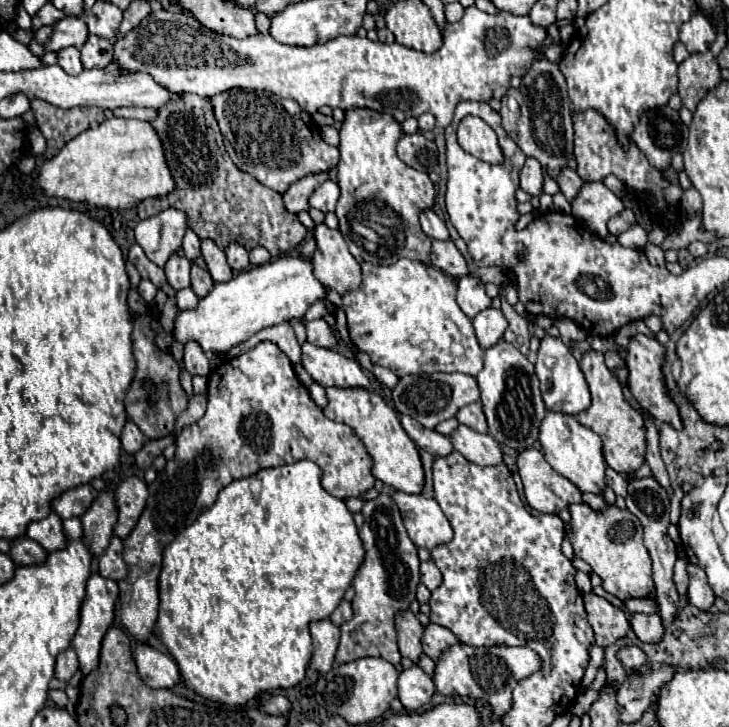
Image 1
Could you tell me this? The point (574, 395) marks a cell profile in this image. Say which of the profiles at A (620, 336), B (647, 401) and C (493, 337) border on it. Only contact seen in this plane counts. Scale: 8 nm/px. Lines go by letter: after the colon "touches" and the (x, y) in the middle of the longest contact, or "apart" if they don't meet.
A: apart
B: apart
C: apart

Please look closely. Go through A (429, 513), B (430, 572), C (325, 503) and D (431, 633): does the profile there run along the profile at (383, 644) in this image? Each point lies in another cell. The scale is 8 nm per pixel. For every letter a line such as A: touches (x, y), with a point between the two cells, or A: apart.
A: touches (402, 520)
B: touches (419, 572)
C: touches (363, 556)
D: apart

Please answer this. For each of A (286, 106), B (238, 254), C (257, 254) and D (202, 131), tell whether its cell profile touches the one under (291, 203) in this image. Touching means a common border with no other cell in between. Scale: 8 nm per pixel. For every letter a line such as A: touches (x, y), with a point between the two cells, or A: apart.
A: touches (303, 178)
B: apart
C: apart
D: touches (285, 207)

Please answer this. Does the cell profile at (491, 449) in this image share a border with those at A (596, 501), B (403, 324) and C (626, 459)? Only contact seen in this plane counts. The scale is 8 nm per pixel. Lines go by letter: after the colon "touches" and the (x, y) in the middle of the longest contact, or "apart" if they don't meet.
A: apart
B: apart
C: apart

